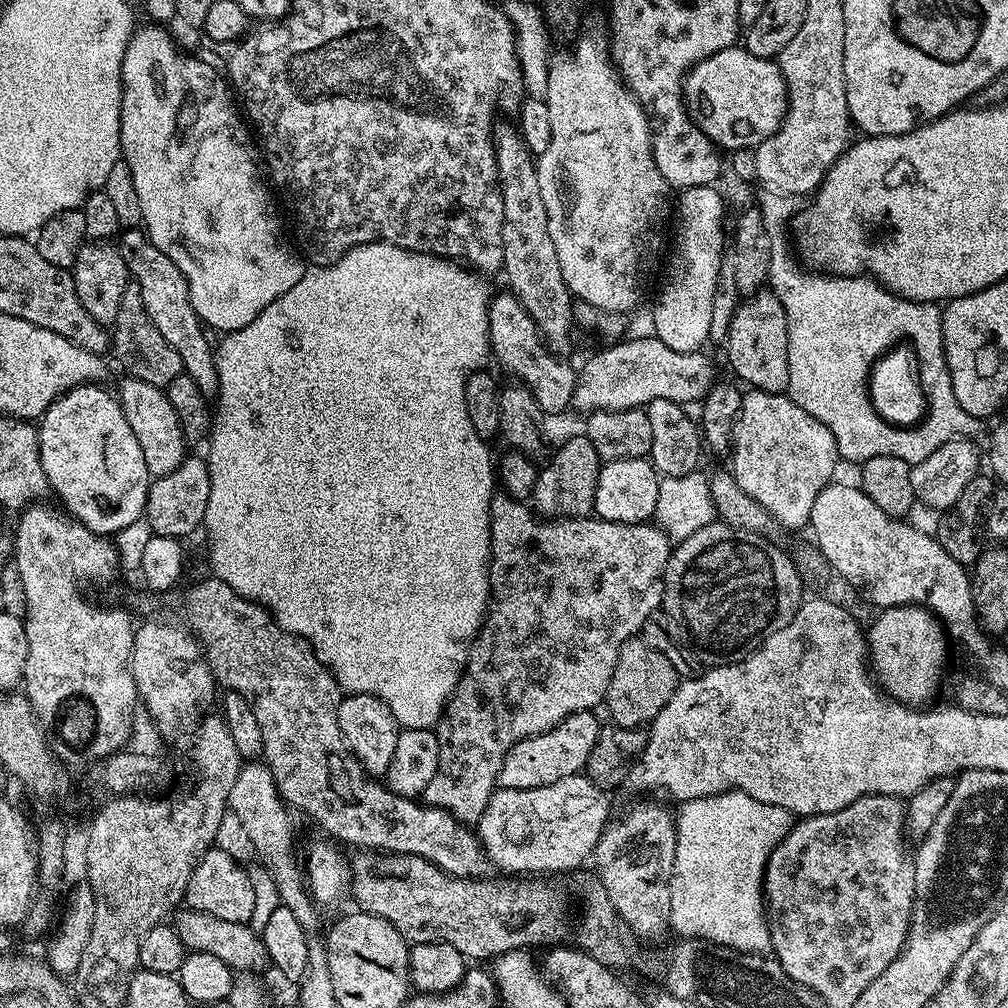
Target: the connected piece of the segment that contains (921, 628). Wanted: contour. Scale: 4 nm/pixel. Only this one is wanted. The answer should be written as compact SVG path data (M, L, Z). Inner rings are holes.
M919 604L886 608L879 615L872 629L869 627L866 632L870 668L879 687L902 704L927 705L940 684L944 659L948 656L945 629L927 608Z

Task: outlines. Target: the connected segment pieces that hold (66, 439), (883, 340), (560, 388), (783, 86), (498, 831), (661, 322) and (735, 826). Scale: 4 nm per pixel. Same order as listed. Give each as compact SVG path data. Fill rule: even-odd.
M79 384L58 397L39 417L36 437L40 443L42 470L48 479L49 489L60 495L59 503L90 531L113 534L130 527L136 519L144 516L150 483L146 458L142 458L142 446L138 446L138 438L134 438L134 430L130 430L130 422L119 399L113 393L111 396L104 386Z
M764 188L757 194L756 200L755 203L764 216L766 230L772 239L767 287L778 298L778 302L782 302L782 310L786 310L788 361L790 362L787 395L791 396L798 406L806 409L811 416L818 418L818 422L822 422L822 426L826 426L830 434L834 434L839 459L863 462L875 456L890 454L890 458L902 458L902 462L913 465L930 458L932 451L946 442L957 438L976 438L982 424L981 417L966 414L966 410L962 410L962 406L958 406L954 398L954 386L950 382L948 363L944 357L941 305L936 302L908 300L904 296L898 296L867 274L834 276L813 274L805 270L798 263L790 247L789 237L788 240L784 237L787 232L789 235L790 225L798 212L797 197L784 196L780 192L771 192ZM897 337L911 338L915 341L916 353L920 359L920 377L924 383L926 411L922 427L916 428L916 432L896 432L893 428L888 428L888 424L880 424L880 420L872 416L872 408L868 408L868 400L864 400L866 374L870 372L872 356L877 356L880 348L884 348L884 344L892 344L892 340L897 340Z
M504 290L501 296L493 295L488 303L488 342L491 351L500 359L500 364L508 372L513 372L515 379L530 389L538 402L541 413L564 412L573 403L572 395L576 389L577 369L567 364L567 359L561 358L557 353L551 352L544 343L544 337L540 334L540 328L534 318L530 318L528 311L518 302L518 298L511 291Z
M733 46L722 50L718 54L714 54L710 58L706 58L702 62L695 64L693 68L688 71L687 76L684 78L684 103L693 119L693 121L700 128L704 129L705 134L716 145L717 149L735 150L738 148L755 148L766 138L770 138L780 128L780 123L784 121L784 111L788 108L788 84L784 81L784 76L780 72L780 65L776 60L763 60L754 54L750 54L748 49L743 46Z
M584 774L530 790L500 788L488 799L478 825L478 839L485 856L495 867L505 868L505 873L568 874L595 853L596 843L610 823L608 799Z
M703 184L697 188L686 188L679 193L680 205L674 208L676 241L668 256L668 281L652 308L652 328L657 340L666 342L670 350L698 352L709 343L710 314L714 310L714 286L718 286L720 268L726 263L726 228L724 232L724 200L715 187Z
M720 792L717 796L703 796L693 800L685 800L679 805L680 813L675 813L676 822L676 861L672 867L672 881L670 882L670 918L667 923L680 938L690 940L709 940L712 944L721 944L739 952L758 952L761 954L769 951L772 939L768 934L766 919L766 905L764 902L764 868L777 844L783 840L786 833L792 829L794 817L782 806L774 806L766 802L758 802L758 798L750 798L745 792Z

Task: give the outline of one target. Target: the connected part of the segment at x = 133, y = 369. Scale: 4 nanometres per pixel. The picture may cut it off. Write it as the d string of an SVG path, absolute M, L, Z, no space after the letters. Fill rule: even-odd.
M129 282L126 286L126 294L122 294L122 306L118 306L118 314L111 325L110 340L114 345L114 352L116 348L116 356L120 359L121 366L128 371L125 373L131 379L141 380L156 388L164 388L171 380L182 375L184 371L184 363L182 358L178 358L178 350L174 350L174 346L170 346L170 342L166 342L166 338L162 338L162 334L158 334L158 326L154 326L154 322L150 322L150 318L142 306L142 294L134 282Z

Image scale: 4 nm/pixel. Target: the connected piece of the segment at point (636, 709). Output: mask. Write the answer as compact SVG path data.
M643 638L627 640L620 648L606 697L611 723L623 728L651 725L666 702L670 702L677 683L678 674L674 666L670 666L670 658L666 658L666 654L658 654L658 650L651 648Z

